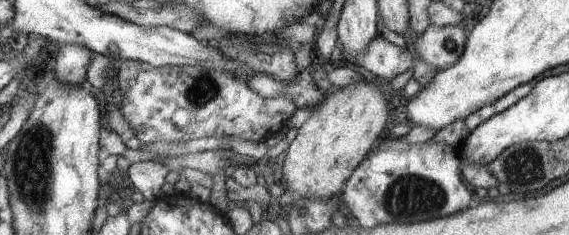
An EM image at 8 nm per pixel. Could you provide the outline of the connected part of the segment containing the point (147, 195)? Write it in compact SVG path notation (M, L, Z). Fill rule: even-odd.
M134 162L127 173L141 199L157 201L166 195L161 191L166 169L160 162Z

